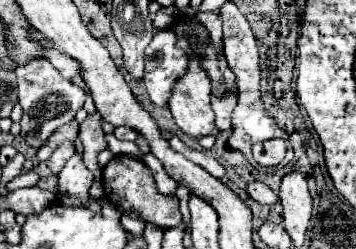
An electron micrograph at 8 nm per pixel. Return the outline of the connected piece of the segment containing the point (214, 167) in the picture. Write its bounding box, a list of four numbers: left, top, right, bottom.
[168,137,224,179]

